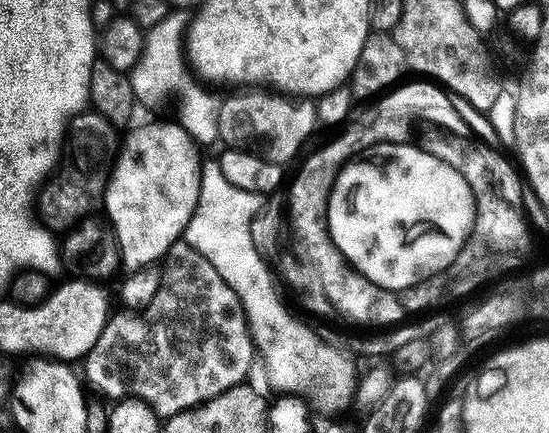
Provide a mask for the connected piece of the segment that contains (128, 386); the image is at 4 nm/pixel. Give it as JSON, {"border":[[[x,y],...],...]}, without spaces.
{"border":[[[179,241],[173,243],[166,251],[160,263],[160,270],[162,276],[160,277],[160,289],[156,289],[156,297],[152,297],[152,301],[148,301],[146,308],[140,312],[131,313],[122,309],[119,310],[119,315],[111,314],[107,318],[106,327],[102,330],[102,336],[96,341],[96,345],[92,345],[92,349],[86,355],[84,366],[86,366],[87,373],[98,382],[100,390],[111,391],[114,397],[121,396],[123,393],[131,393],[133,396],[145,399],[158,412],[159,416],[169,417],[186,411],[190,407],[196,407],[199,403],[206,403],[212,397],[216,397],[243,382],[247,378],[246,374],[249,373],[250,366],[256,363],[256,352],[254,340],[250,337],[250,326],[246,324],[246,314],[236,297],[236,293],[224,281],[224,277],[220,277],[220,273],[216,273],[212,261],[208,261],[208,257],[201,255],[191,243]]]}

